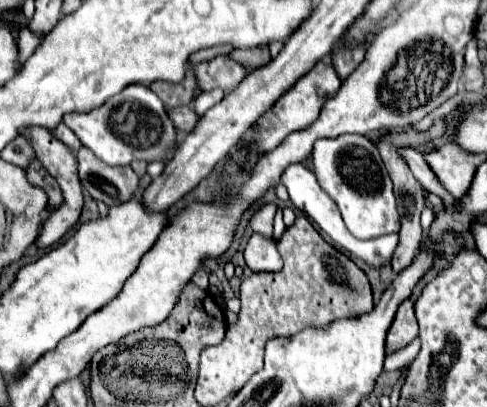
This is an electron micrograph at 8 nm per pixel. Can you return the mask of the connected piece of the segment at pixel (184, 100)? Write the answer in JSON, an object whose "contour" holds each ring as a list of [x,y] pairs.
{"contour":[[[191,63],[187,67],[187,77],[181,83],[167,83],[167,81],[155,81],[149,85],[157,97],[167,105],[167,107],[179,107],[179,105],[191,105],[195,99],[197,91],[197,75],[195,75],[195,65]]]}

